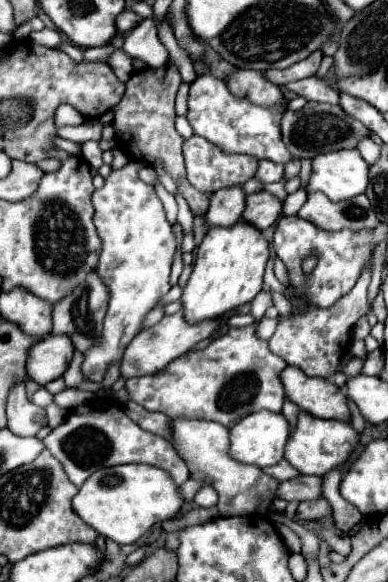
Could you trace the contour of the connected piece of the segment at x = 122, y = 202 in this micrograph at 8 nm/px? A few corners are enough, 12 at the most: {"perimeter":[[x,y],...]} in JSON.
{"perimeter":[[145,162],[92,194],[110,292],[82,372],[102,382],[170,290],[176,242]]}

